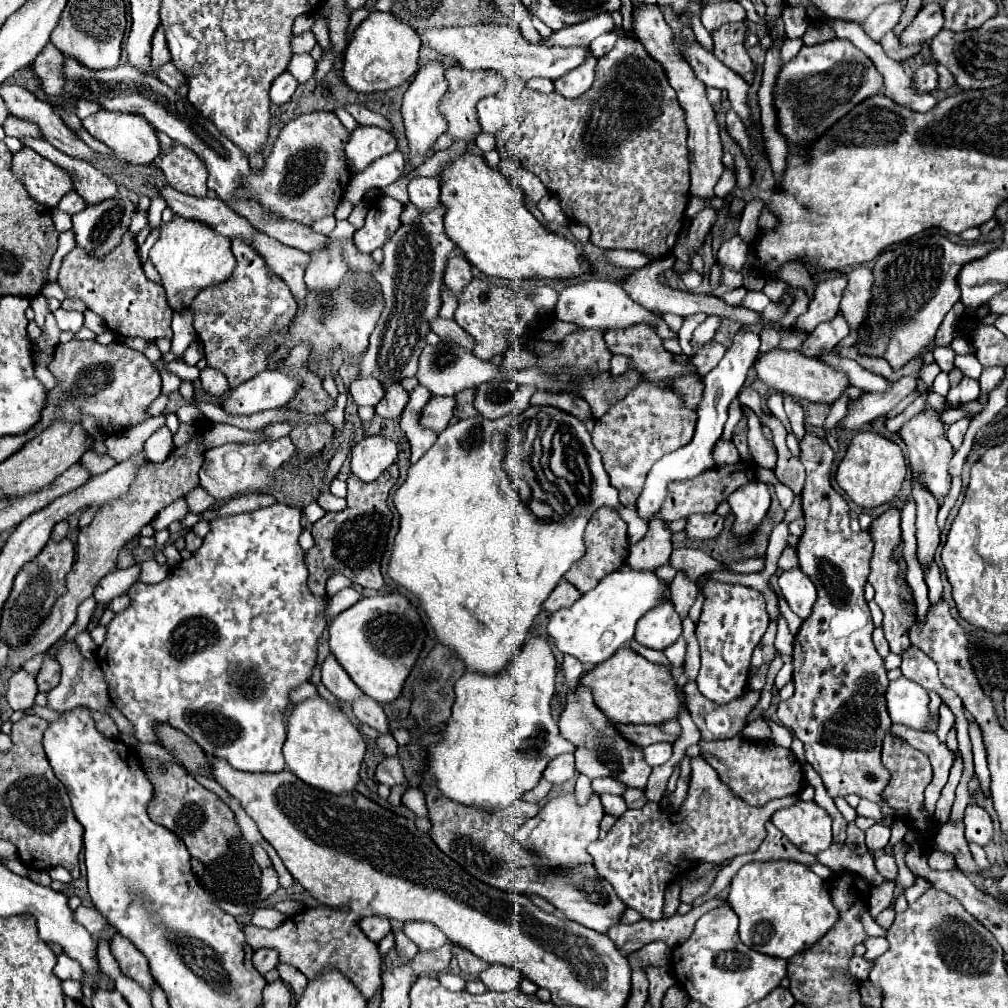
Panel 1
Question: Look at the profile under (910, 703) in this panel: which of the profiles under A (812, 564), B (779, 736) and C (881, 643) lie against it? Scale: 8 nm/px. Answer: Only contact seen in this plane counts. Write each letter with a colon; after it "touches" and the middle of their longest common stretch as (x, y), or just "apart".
A: touches (886, 703)
B: apart
C: apart

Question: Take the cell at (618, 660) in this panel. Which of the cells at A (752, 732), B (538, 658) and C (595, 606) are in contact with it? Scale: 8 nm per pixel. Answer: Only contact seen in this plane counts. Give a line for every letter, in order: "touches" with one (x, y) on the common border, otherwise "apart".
A: apart
B: apart
C: touches (607, 659)

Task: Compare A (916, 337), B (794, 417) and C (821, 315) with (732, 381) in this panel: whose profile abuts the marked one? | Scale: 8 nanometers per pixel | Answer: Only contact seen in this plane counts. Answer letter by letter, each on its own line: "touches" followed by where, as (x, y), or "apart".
A: apart
B: apart
C: apart

